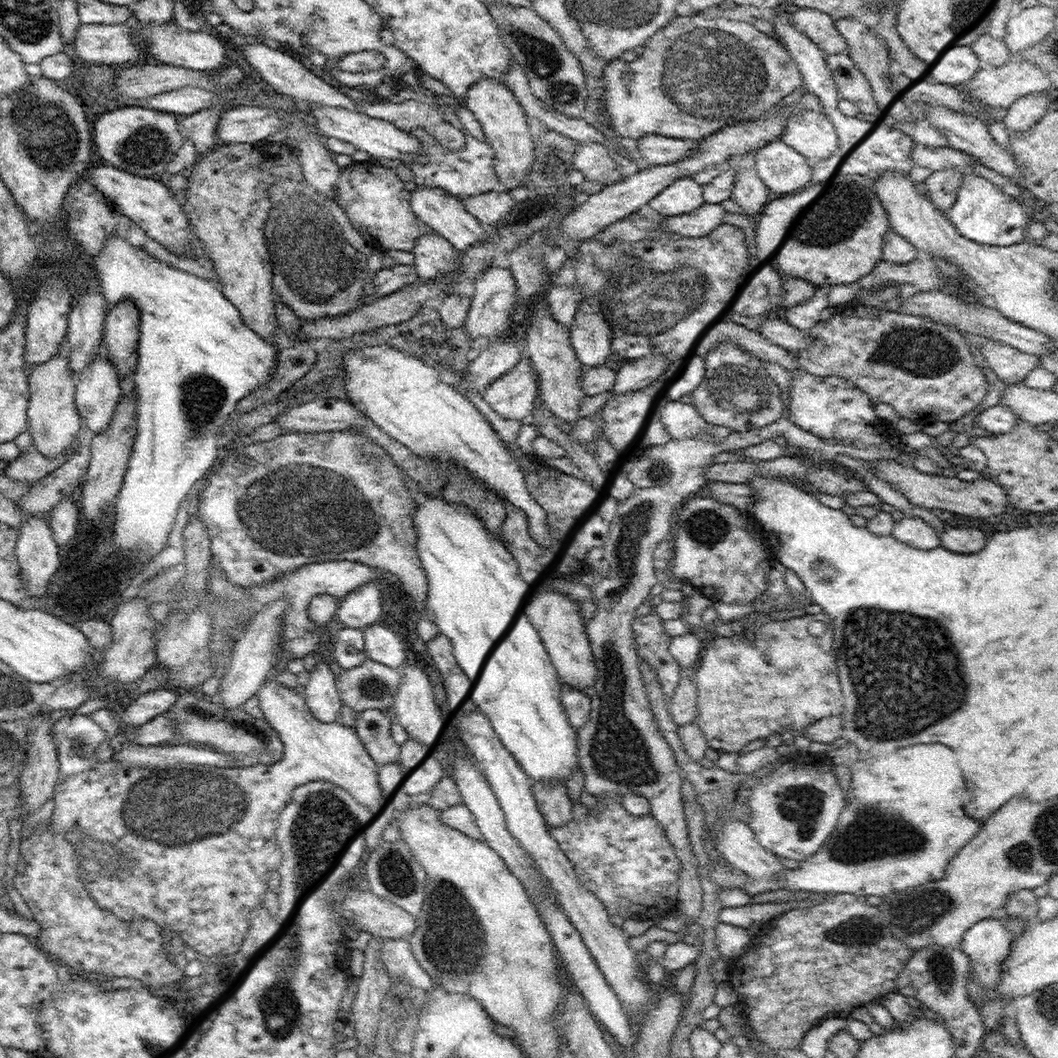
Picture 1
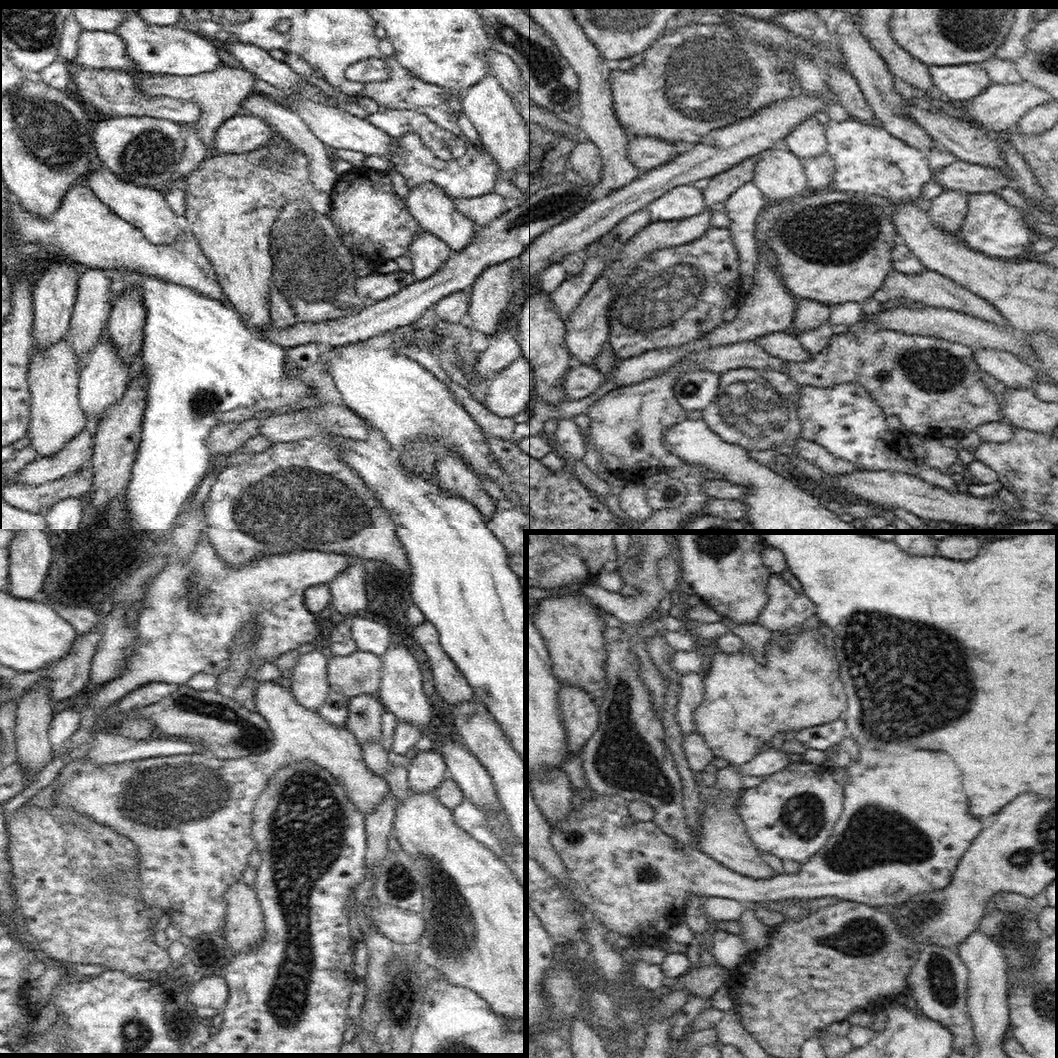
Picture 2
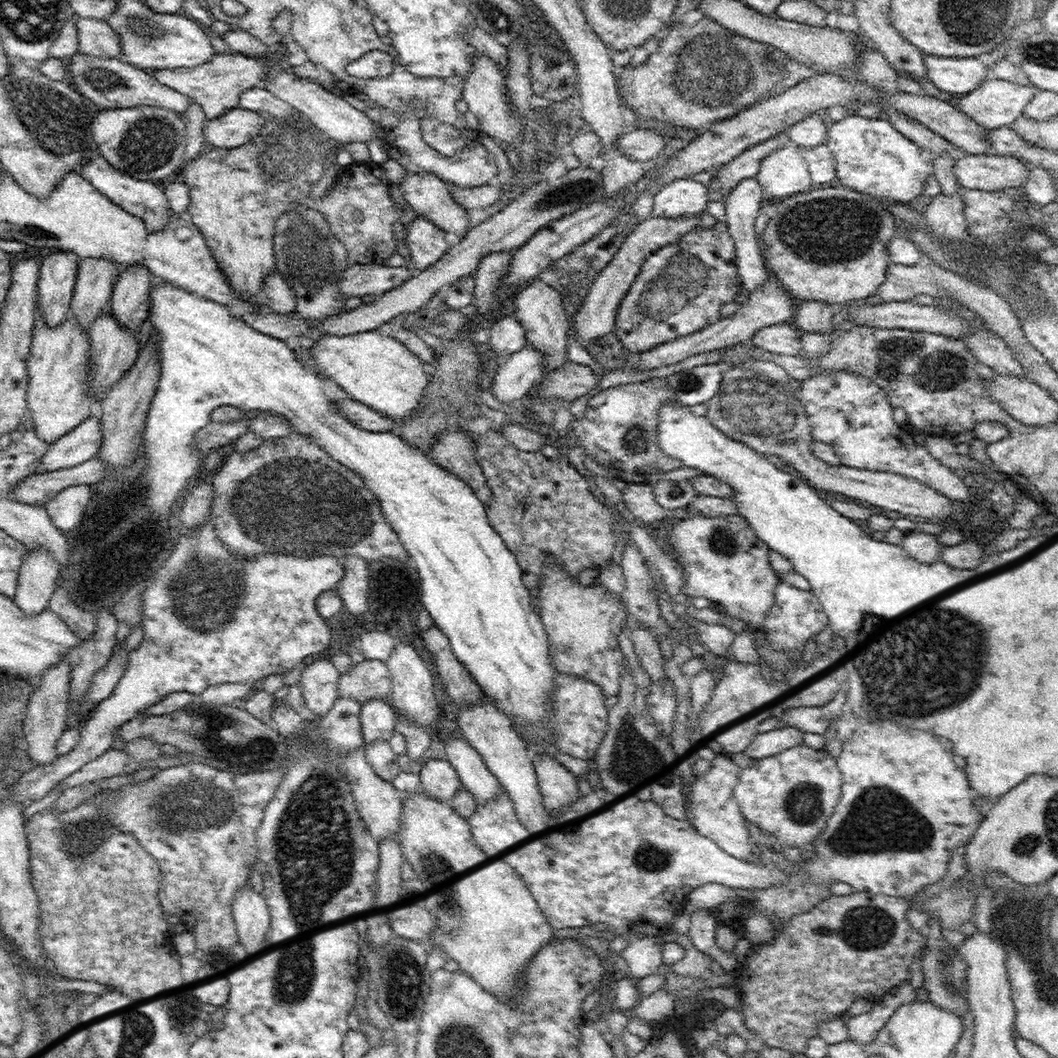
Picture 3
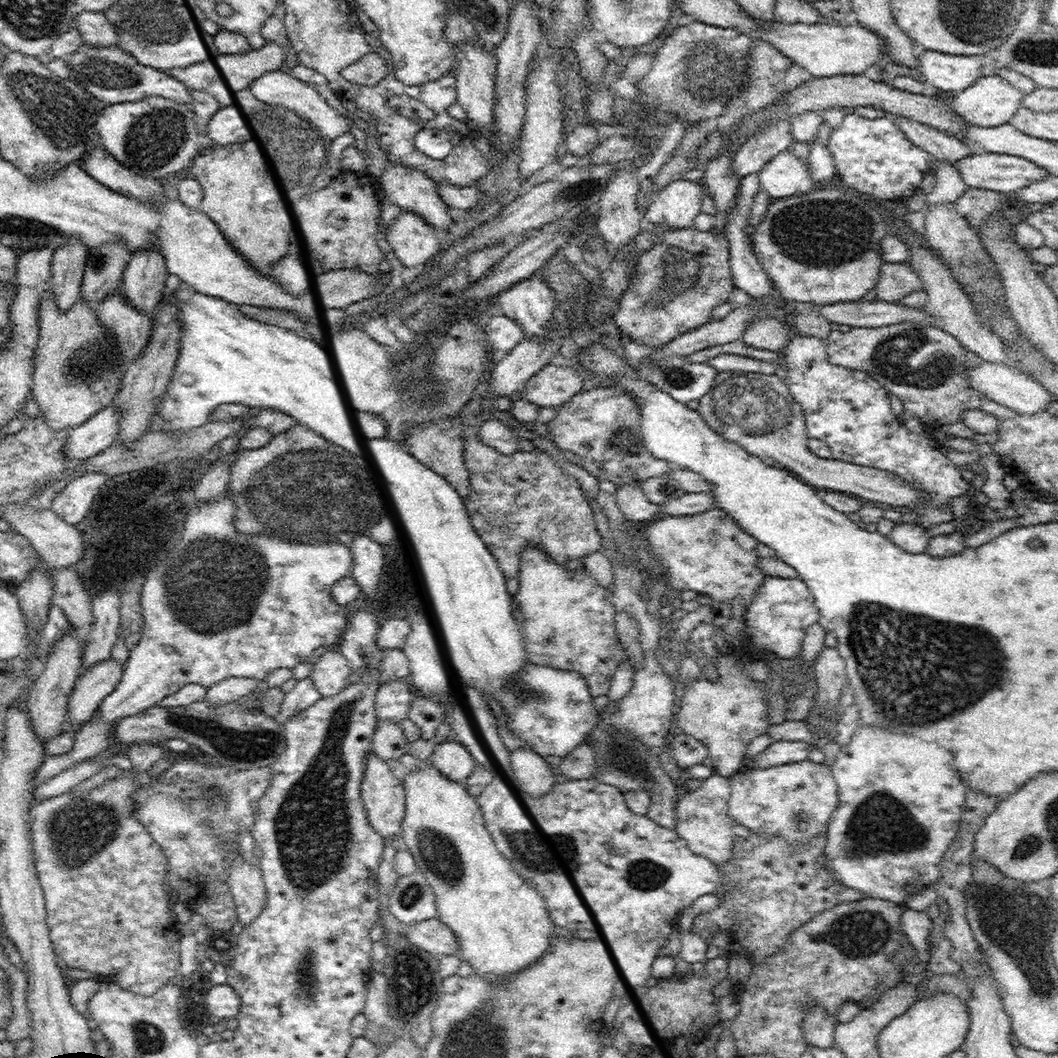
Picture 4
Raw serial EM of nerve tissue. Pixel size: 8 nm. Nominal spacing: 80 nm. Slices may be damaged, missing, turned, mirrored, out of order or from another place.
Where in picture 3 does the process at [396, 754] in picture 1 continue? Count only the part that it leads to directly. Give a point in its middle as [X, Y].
[379, 718]

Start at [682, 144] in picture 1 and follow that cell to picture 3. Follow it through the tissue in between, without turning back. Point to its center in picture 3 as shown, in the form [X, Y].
[640, 145]

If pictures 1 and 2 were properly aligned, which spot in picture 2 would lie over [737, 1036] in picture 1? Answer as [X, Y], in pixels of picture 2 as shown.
[736, 1043]

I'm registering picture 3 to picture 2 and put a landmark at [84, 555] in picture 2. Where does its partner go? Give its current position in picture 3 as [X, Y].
[92, 563]

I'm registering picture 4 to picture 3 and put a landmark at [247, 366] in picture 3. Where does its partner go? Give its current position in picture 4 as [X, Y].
[259, 359]

